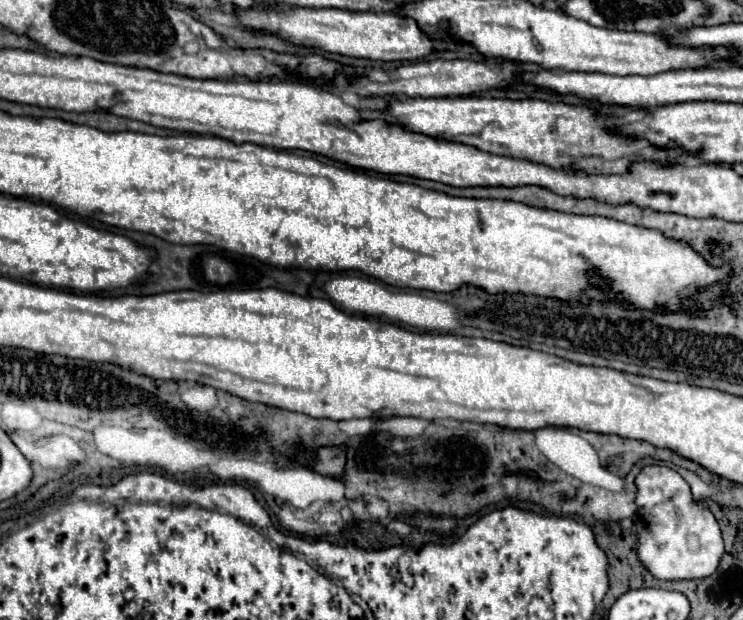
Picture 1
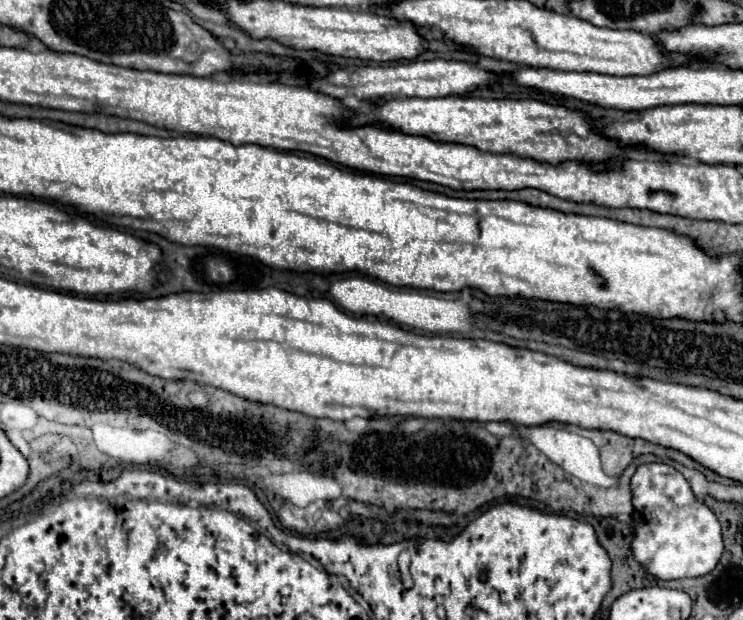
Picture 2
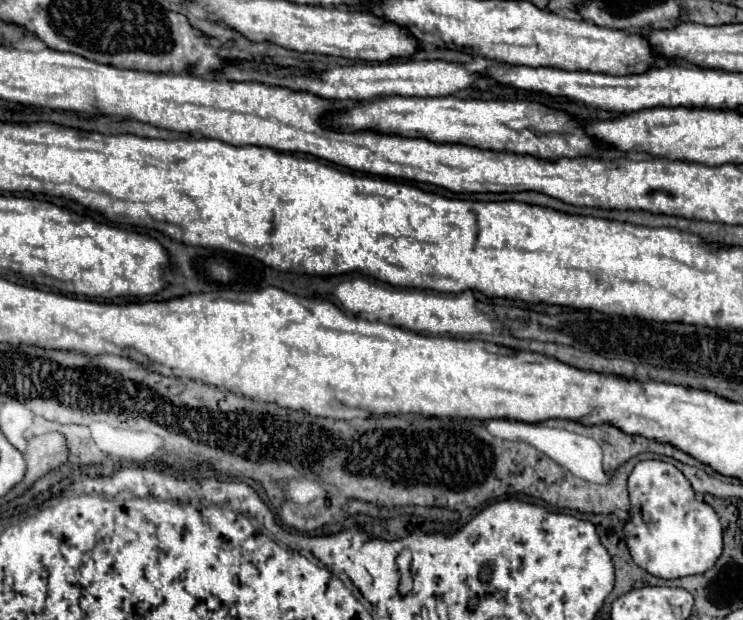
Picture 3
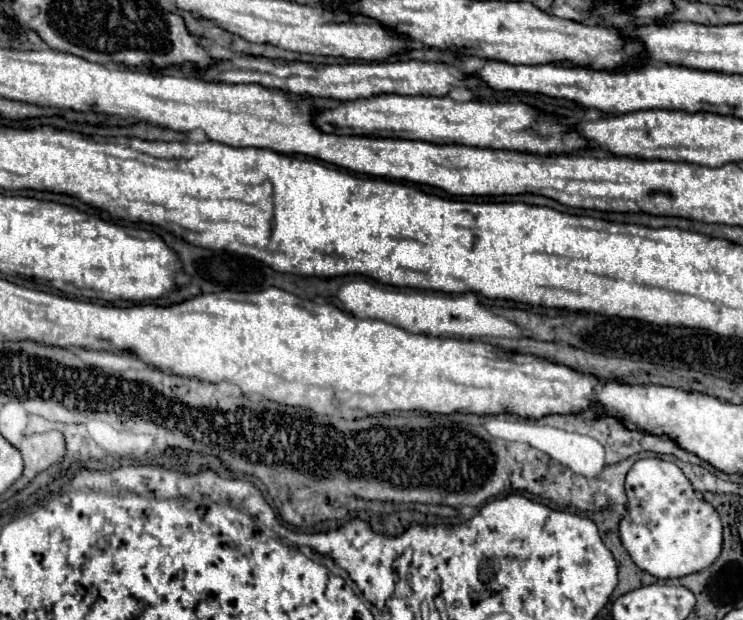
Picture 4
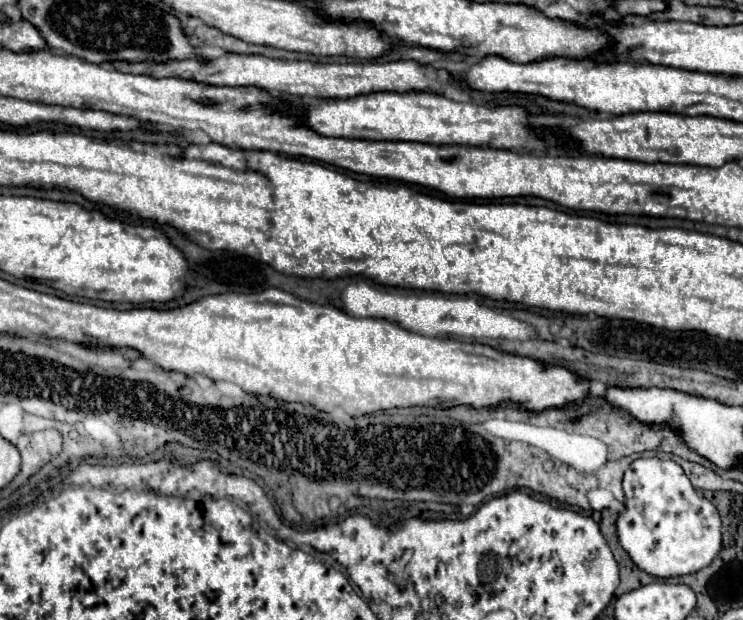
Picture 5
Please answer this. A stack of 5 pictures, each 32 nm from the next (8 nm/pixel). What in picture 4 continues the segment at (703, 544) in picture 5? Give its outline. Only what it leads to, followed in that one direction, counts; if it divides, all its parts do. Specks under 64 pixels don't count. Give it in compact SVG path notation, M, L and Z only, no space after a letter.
M644 458L638 460L628 476L626 476L626 494L628 494L628 514L620 522L622 544L630 552L634 564L644 572L668 580L668 578L682 578L694 572L700 572L716 562L722 552L722 524L706 500L702 500L690 480L682 474L682 470L674 462L666 462L660 458Z

